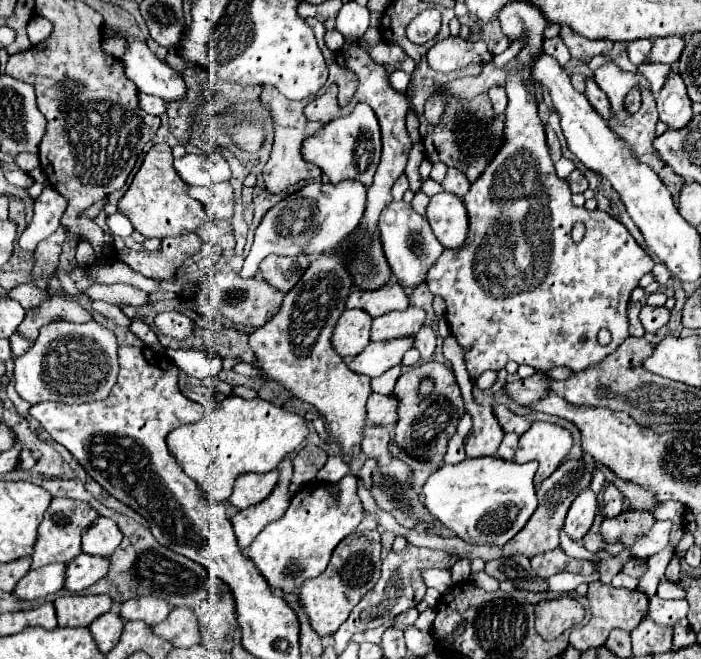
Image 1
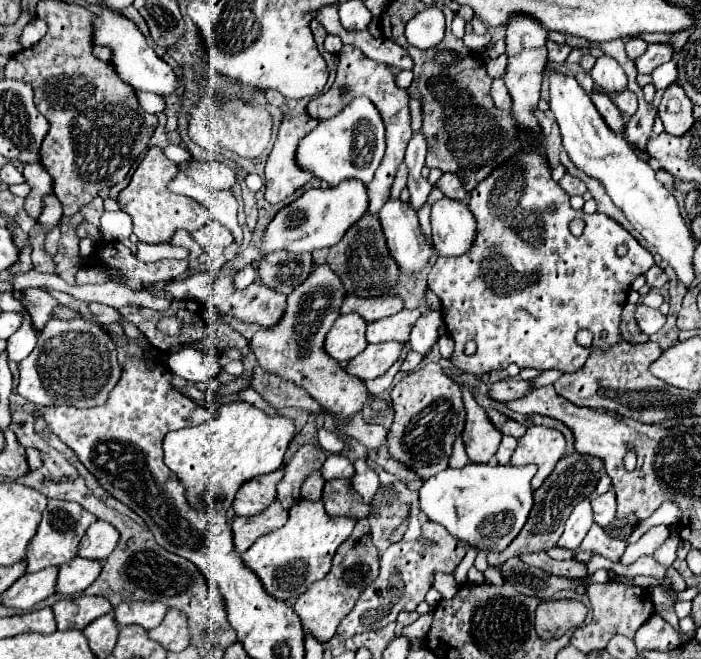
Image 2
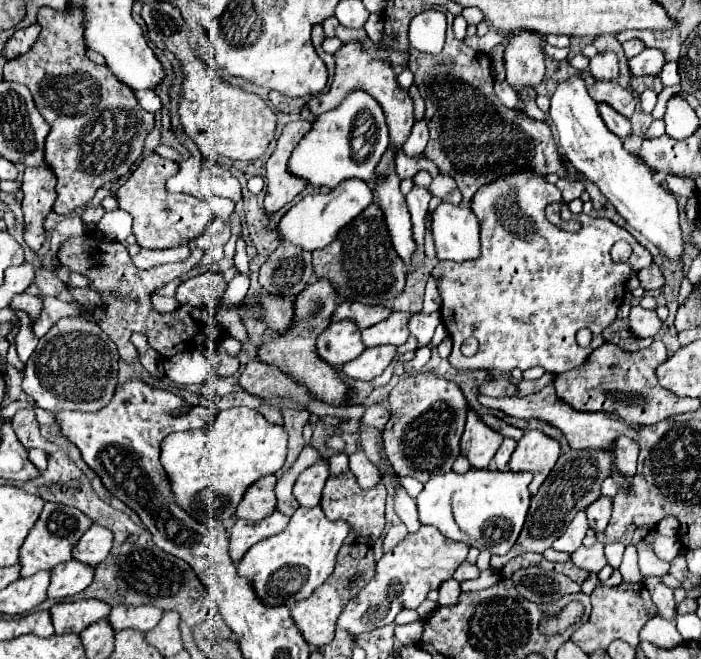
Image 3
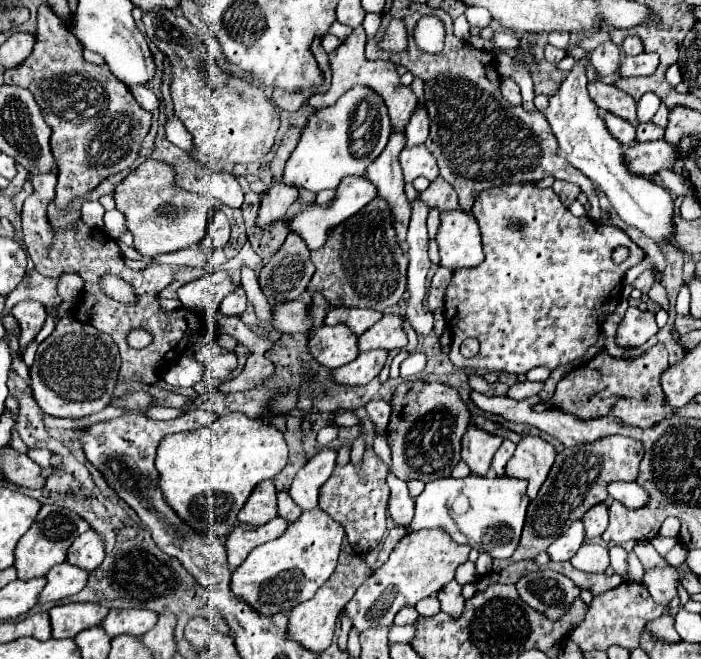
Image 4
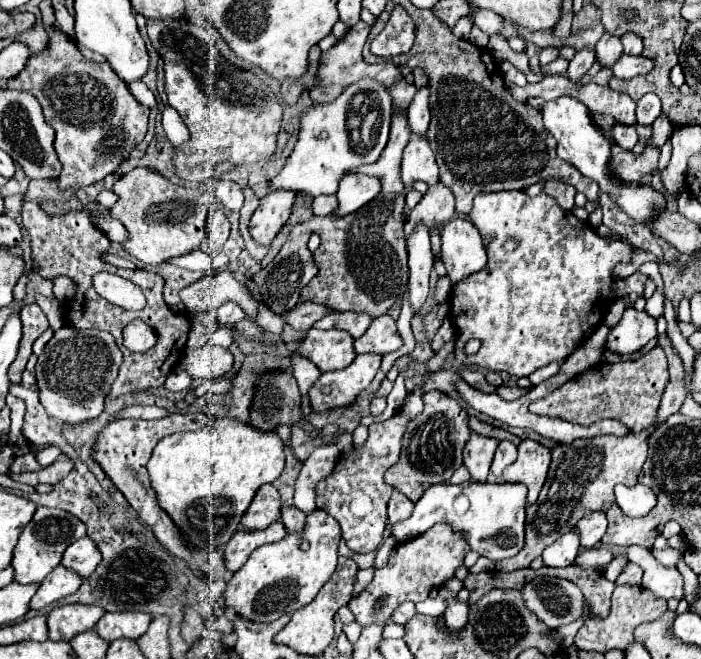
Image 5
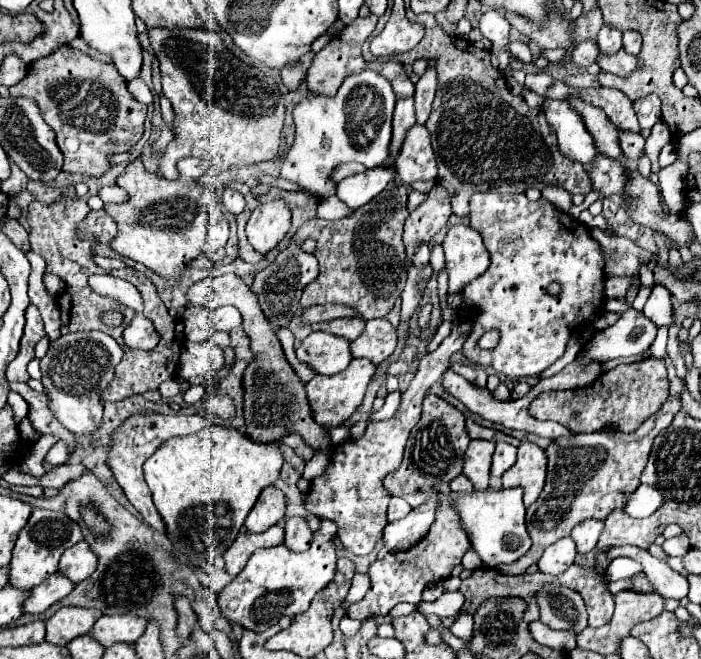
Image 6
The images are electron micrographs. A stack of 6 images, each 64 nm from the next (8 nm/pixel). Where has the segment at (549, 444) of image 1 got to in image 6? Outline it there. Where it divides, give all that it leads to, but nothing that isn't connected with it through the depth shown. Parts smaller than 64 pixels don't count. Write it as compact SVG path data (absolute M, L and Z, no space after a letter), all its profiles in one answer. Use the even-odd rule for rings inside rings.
M522 442L518 446L518 460L512 468L508 468L502 474L502 482L504 488L512 488L512 486L522 486L524 488L524 504L530 506L532 502L536 502L536 498L540 496L542 488L544 488L544 480L546 480L546 452L536 446L534 442Z

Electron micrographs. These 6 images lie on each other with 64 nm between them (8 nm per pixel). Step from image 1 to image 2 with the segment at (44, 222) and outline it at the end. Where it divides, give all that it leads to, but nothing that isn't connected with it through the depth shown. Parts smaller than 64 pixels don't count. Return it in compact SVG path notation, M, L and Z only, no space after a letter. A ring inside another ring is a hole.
M46 194L42 202L42 212L38 216L38 226L46 232L58 226L62 220L62 202L56 198L56 194ZM26 240L28 244L20 250L20 264L14 264L12 268L10 268L10 272L12 274L16 274L16 272L26 272L26 270L30 270L32 268L32 262L30 262L30 252L32 252L32 244L30 244L30 240Z

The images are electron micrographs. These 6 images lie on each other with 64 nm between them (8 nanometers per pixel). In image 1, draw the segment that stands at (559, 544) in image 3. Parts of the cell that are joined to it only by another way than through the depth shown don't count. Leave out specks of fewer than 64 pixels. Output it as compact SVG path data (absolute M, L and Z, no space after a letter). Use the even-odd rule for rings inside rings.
M586 488L576 496L564 522L564 530L570 534L572 540L580 540L590 530L596 516L596 506L598 502L592 488Z

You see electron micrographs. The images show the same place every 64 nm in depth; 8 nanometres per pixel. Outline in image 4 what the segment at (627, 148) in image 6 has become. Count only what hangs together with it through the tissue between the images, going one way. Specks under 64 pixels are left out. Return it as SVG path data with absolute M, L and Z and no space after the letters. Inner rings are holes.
M604 112L604 122L606 122L606 128L612 132L612 136L616 136L616 140L620 140L620 144L628 144L636 138L636 128L628 120L624 120L612 112Z

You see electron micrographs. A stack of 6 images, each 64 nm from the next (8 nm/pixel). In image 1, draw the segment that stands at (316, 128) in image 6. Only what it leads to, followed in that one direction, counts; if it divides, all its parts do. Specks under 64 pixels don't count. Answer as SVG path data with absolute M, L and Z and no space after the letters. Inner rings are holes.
M358 104L352 114L328 122L320 132L306 138L304 158L320 166L320 170L330 178L330 182L356 180L364 186L372 184L376 166L380 162L380 126L374 112L366 104Z

